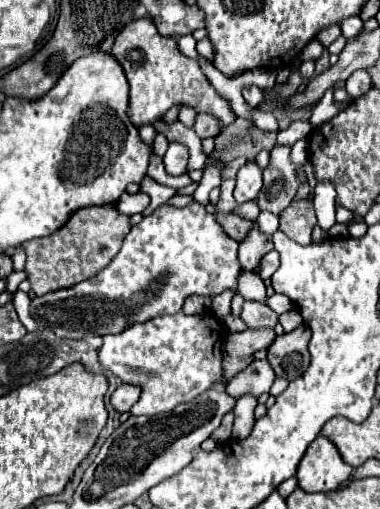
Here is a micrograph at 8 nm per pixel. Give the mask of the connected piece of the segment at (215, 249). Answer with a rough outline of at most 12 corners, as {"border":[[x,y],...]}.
{"border":[[160,205],[100,273],[32,299],[84,339],[238,289],[238,241]]}

